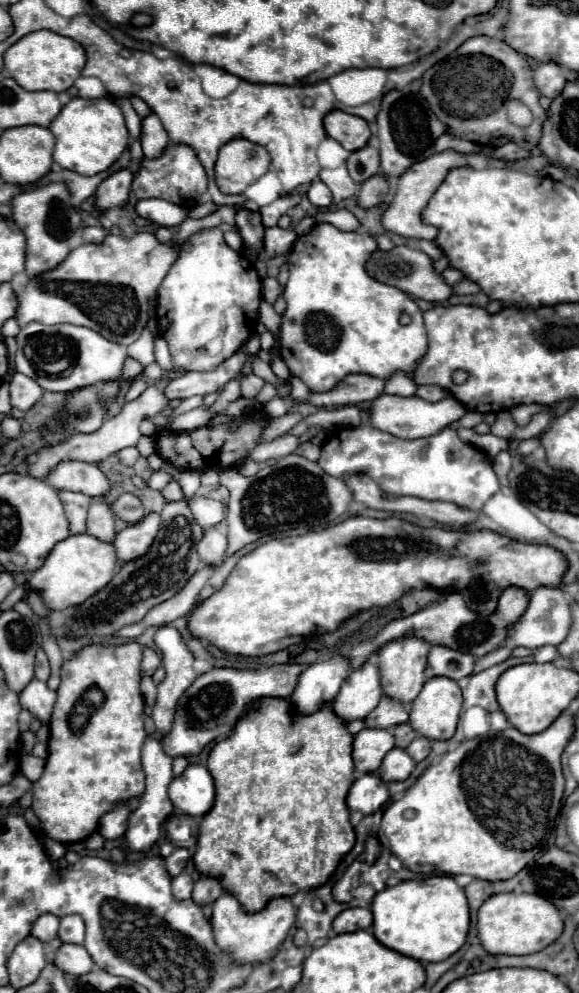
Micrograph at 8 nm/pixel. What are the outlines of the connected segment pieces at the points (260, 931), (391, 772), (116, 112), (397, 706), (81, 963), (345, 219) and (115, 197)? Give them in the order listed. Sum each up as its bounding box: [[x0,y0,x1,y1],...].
[[211,892,295,964],[379,748,415,782],[49,98,129,174],[365,696,409,726],[53,944,93,976],[313,210,359,232],[97,168,133,210]]

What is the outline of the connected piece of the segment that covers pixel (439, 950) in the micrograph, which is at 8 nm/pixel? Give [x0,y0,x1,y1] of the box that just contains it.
[371,876,469,962]

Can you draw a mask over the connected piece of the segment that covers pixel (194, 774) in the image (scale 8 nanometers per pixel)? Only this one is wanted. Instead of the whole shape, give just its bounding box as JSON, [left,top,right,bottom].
[169,764,215,818]

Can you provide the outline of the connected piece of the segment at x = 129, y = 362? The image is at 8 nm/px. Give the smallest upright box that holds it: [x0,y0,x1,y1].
[123,358,143,378]

